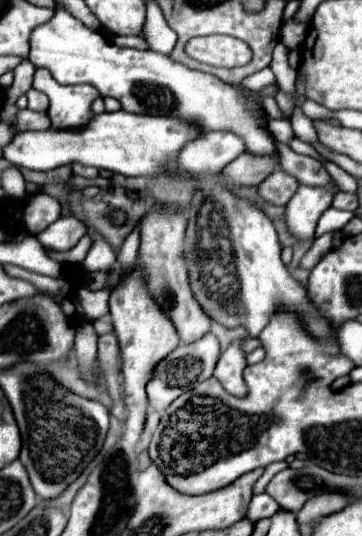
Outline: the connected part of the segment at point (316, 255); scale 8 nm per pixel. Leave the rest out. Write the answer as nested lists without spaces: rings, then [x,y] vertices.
[[[325,233],[314,239],[310,250],[301,260],[301,267],[311,270],[333,248],[333,233]]]

